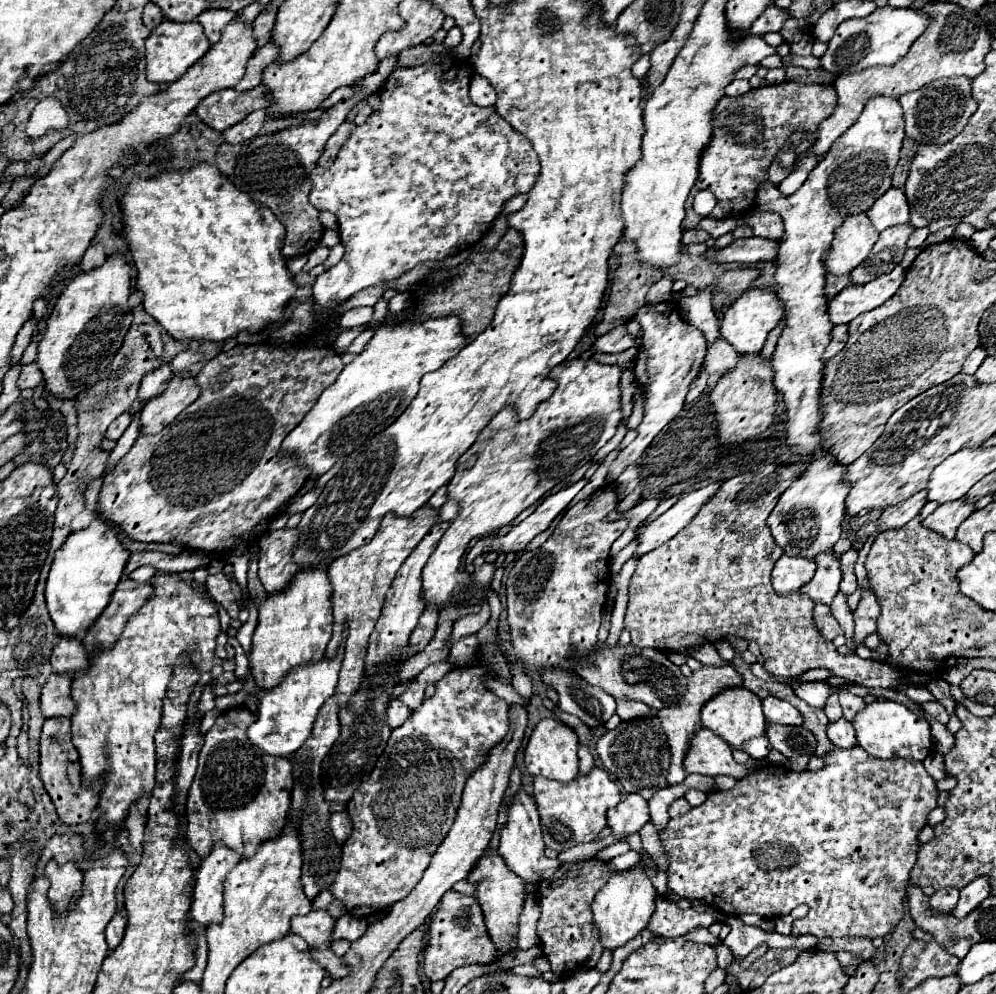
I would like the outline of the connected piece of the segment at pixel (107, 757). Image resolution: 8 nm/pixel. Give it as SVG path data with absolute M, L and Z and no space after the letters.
M158 574L152 586L154 586L152 598L148 600L146 606L138 610L138 614L134 614L128 620L114 648L94 656L88 672L76 674L72 680L72 698L78 704L78 710L72 716L72 742L80 754L82 786L90 786L92 780L106 780L98 800L98 810L102 814L96 822L96 830L100 834L104 834L106 830L118 832L128 818L130 806L136 804L140 798L152 794L154 772L156 772L154 734L160 726L162 700L166 698L176 660L186 652L196 670L222 664L222 660L214 652L216 636L220 634L218 608L208 600L206 588L202 584L188 586L176 574Z

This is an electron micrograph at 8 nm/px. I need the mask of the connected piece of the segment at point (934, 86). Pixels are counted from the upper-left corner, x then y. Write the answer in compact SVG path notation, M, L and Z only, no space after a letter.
M964 76L930 82L928 86L922 86L920 90L914 90L914 92L900 96L898 102L904 110L906 134L912 140L916 140L918 144L924 144L924 142L944 144L944 142L948 142L966 126L968 118L976 112L976 102L970 96L970 80Z

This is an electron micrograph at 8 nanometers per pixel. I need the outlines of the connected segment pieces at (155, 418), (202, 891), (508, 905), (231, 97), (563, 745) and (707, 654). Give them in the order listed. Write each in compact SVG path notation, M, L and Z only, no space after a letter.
M188 374L174 376L168 388L154 400L150 400L140 412L140 436L158 434L168 426L186 406L190 406L200 394L198 384Z
M216 842L210 856L202 860L192 892L190 916L202 926L220 924L224 916L224 882L228 870L240 862L240 856Z
M498 850L484 852L482 858L478 858L476 866L470 870L466 880L476 886L476 900L484 912L486 928L488 928L492 942L500 950L514 948L516 934L518 934L518 916L522 912L524 898L526 898L526 882L518 874L512 874L512 870L508 870L508 866L506 866L504 858L498 854Z
M262 84L246 92L238 92L234 88L218 90L196 106L196 114L204 124L222 132L228 126L244 120L250 112L266 108L270 102L264 98L264 94L266 88Z
M544 718L534 728L524 750L524 764L532 776L544 776L556 782L572 782L578 776L578 736L558 718Z
M706 644L706 646L700 646L700 648L692 650L690 656L698 658L702 664L708 664L708 666L710 666L710 664L714 664L714 666L724 666L724 664L728 664L726 660L720 658L720 654L718 654L716 648L714 648L712 644Z

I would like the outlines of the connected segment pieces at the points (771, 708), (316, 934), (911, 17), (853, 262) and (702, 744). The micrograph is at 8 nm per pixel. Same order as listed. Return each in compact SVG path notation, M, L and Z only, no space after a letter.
M766 696L762 700L764 706L764 714L768 722L776 722L776 724L790 724L790 726L802 726L804 718L802 714L786 700L776 698L776 696Z
M312 910L306 916L292 918L292 932L308 942L312 958L332 978L342 978L348 974L348 970L342 964L342 960L334 956L328 948L332 942L332 926L334 926L334 918L326 910Z
M882 6L864 18L848 20L838 26L834 38L828 42L826 54L820 58L822 68L838 76L838 74L860 72L874 66L892 66L908 52L912 42L928 28L928 22L930 18L922 10L894 8L894 6Z
M856 214L846 218L846 222L836 230L826 266L830 274L842 276L850 274L872 250L878 240L878 232L866 218L866 214Z
M700 730L692 738L692 746L684 758L684 768L690 774L702 776L732 776L736 780L744 778L750 770L754 770L760 760L750 760L748 764L738 764L732 758L732 748L714 732Z

